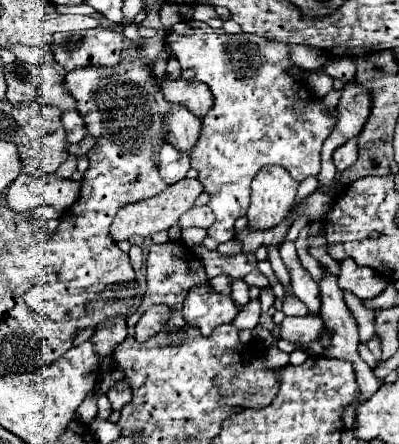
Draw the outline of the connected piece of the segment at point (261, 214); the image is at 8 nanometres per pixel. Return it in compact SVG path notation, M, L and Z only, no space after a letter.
M264 166L256 178L252 180L252 198L250 198L250 208L248 208L248 228L250 230L266 230L266 228L274 228L276 224L280 224L288 210L294 206L296 200L296 192L298 192L300 182L296 182L294 178L290 178L290 172L282 166Z

